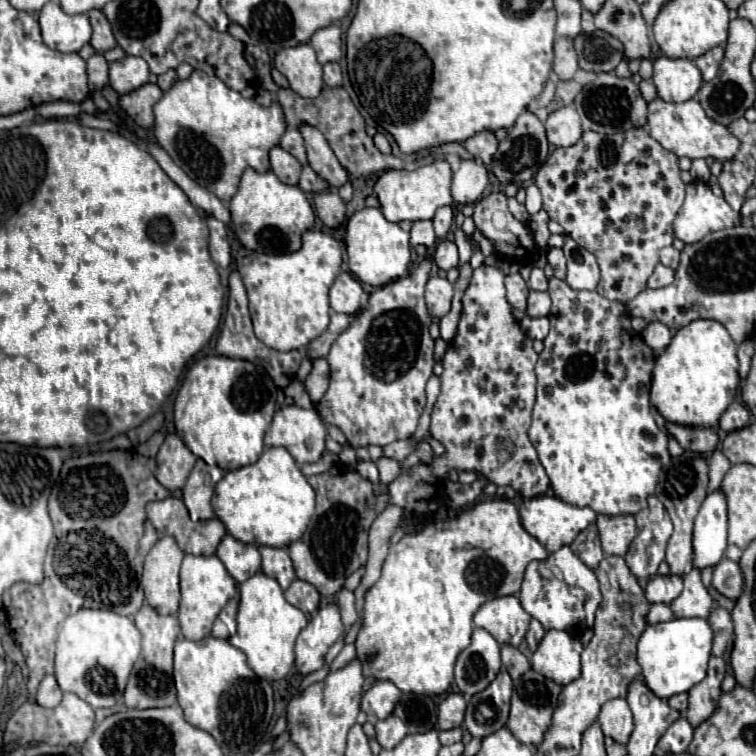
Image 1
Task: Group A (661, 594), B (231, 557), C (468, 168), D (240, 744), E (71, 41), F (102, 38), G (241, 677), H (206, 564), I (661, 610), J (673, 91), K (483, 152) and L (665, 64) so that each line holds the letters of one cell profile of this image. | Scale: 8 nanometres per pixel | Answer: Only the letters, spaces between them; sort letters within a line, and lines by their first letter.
A
B
C
D G
E
F
H
I
J L
K

